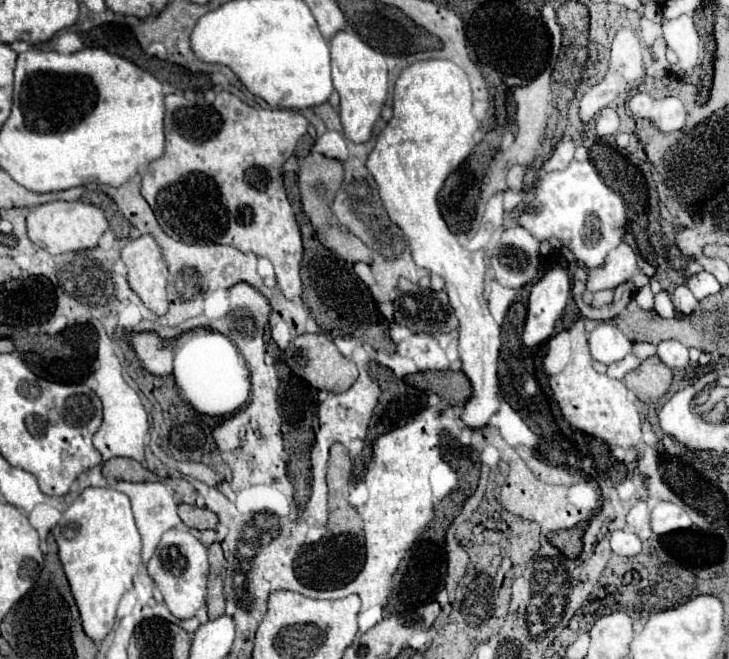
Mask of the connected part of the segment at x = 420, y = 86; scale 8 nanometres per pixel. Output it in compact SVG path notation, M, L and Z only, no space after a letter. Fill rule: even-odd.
M426 59L416 61L400 71L400 77L394 85L394 117L388 121L388 125L380 131L374 149L370 151L366 159L366 167L370 175L374 177L378 185L380 199L388 211L388 217L392 223L396 223L410 245L414 263L418 267L428 269L430 273L440 275L446 281L446 293L450 297L450 305L454 307L454 313L460 321L460 359L462 359L462 371L472 383L472 397L462 409L462 419L468 427L482 429L488 419L498 411L498 355L500 355L500 325L494 321L488 303L484 299L484 273L486 273L486 259L484 251L480 255L466 251L462 245L458 245L456 235L450 233L448 225L444 223L440 209L438 209L438 191L442 189L446 177L472 153L474 149L474 133L480 127L478 119L472 113L472 89L468 75L462 67L458 67L454 61L448 59Z

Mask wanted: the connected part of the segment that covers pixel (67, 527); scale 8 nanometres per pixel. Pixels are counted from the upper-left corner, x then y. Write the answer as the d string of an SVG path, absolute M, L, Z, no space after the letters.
M88 487L64 511L54 527L60 561L80 609L84 633L102 641L116 619L120 597L132 589L132 579L142 563L142 541L136 529L130 499L110 487Z

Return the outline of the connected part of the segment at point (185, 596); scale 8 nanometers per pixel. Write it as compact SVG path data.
M182 529L166 531L152 559L148 561L148 573L158 585L170 613L176 619L190 619L204 605L208 581L208 553L206 547L190 531Z

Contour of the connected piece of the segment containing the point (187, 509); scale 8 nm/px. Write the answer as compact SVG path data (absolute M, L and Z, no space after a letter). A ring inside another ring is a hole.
M180 505L178 515L192 529L214 529L218 523L218 519L212 511L200 509L196 505Z

